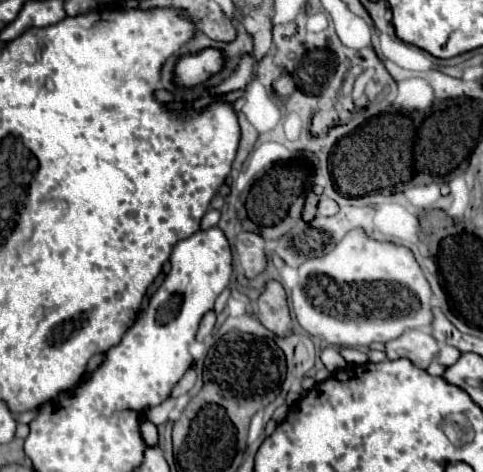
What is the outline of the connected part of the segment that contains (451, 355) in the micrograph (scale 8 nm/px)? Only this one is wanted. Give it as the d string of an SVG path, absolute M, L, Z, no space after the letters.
M441 345L439 347L439 353L437 353L437 357L435 357L435 361L439 363L439 365L451 365L451 363L455 363L457 359L459 359L459 351L455 351L455 347L447 347L447 345Z

